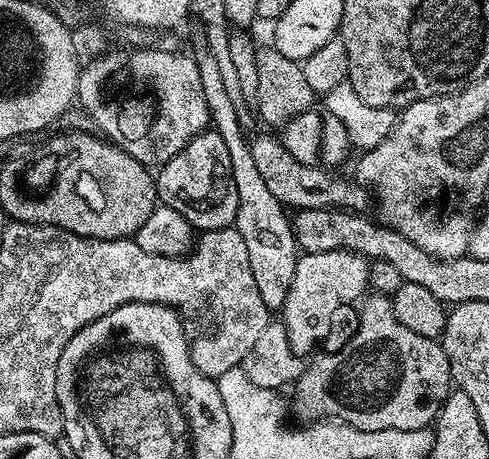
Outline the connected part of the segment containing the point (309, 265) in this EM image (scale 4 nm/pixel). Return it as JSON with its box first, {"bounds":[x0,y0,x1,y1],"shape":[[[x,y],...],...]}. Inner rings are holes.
{"bounds":[280,251,370,357],"shape":[[[352,251],[299,254],[287,299],[280,310],[280,322],[286,327],[292,353],[299,357],[309,356],[315,350],[314,342],[329,333],[334,314],[349,303],[357,304],[367,294],[369,279],[370,263],[363,255]]]}

